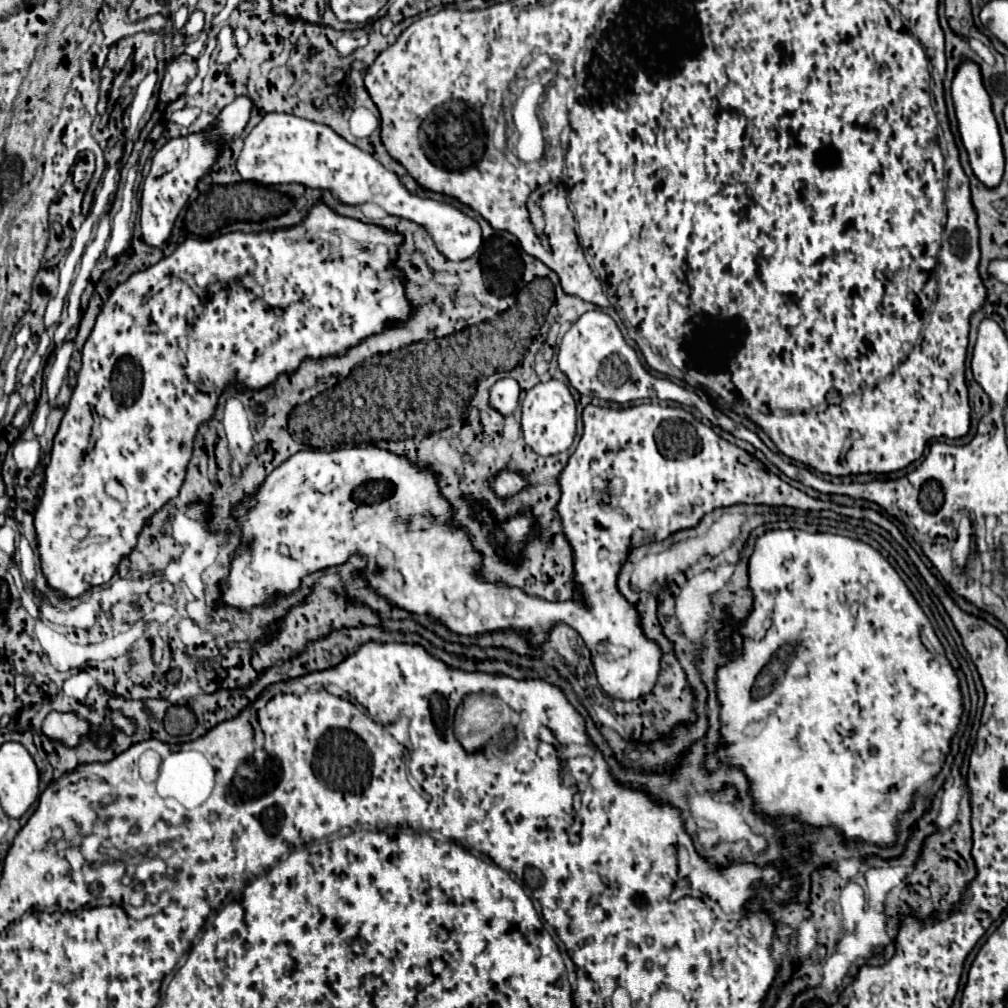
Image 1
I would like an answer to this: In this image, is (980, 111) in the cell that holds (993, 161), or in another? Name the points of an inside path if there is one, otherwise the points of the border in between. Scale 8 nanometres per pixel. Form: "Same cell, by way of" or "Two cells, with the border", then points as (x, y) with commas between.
Same cell, by way of (989, 136)

